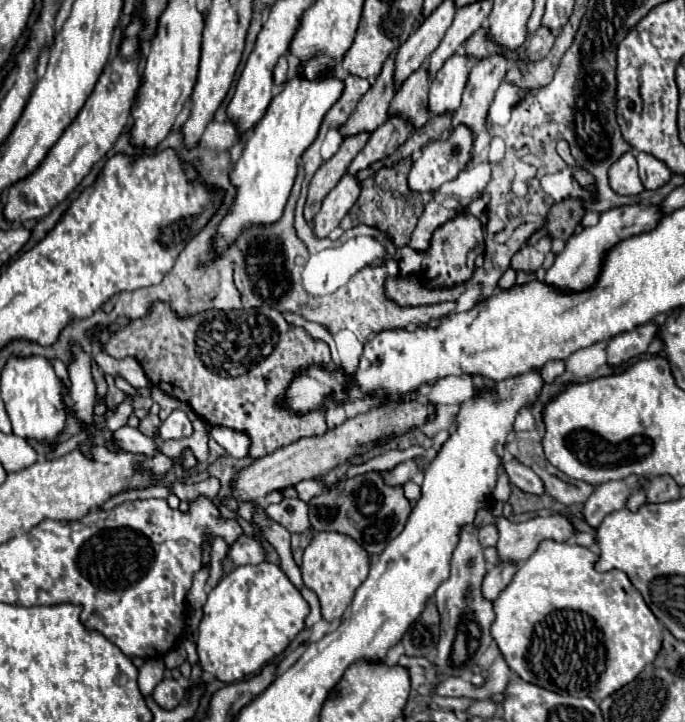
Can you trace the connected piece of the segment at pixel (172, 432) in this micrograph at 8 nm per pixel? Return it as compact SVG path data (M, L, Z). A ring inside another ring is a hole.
M175 409L159 427L159 439L167 441L167 439L181 439L181 437L191 437L193 433L193 423L189 421L189 417L181 411Z

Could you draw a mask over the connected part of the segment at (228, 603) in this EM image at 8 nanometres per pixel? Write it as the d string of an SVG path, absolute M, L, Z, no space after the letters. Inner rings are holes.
M269 561L239 565L227 573L207 597L197 639L199 665L223 683L253 675L285 651L305 627L303 621L307 613L307 601L279 565Z

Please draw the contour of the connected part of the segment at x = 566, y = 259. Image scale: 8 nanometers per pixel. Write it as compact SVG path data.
M623 205L623 207L615 207L609 209L605 213L601 213L599 223L595 227L585 227L581 233L573 235L565 249L555 257L553 267L545 273L543 281L549 285L555 285L563 291L583 291L595 285L597 281L597 273L601 271L601 263L605 253L619 241L623 241L625 237L633 237L637 233L645 233L649 229L655 229L657 223L661 221L663 213L659 209L659 205Z

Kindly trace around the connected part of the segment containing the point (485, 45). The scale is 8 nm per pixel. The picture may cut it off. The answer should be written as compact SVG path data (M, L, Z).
M481 27L477 29L477 33L473 33L473 37L469 37L465 45L465 53L475 55L475 57L487 57L487 55L497 53L497 45L493 45L493 41L485 37L485 27Z

